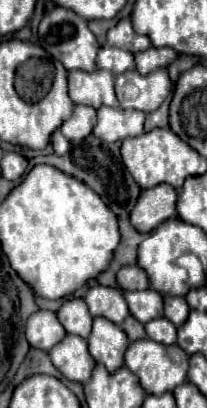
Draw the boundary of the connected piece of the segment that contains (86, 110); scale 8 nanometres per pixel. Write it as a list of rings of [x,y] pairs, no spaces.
[[[76,105],[72,117],[64,121],[60,131],[68,141],[84,141],[92,133],[94,125],[96,125],[96,109],[88,105]]]

